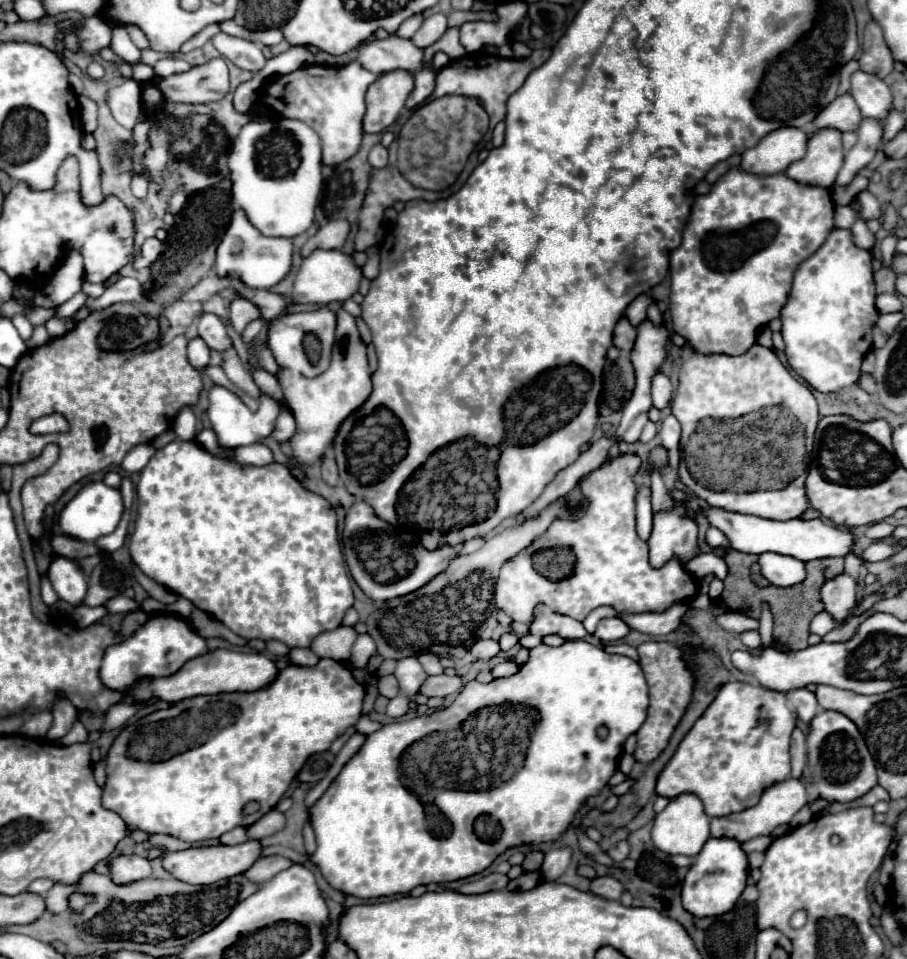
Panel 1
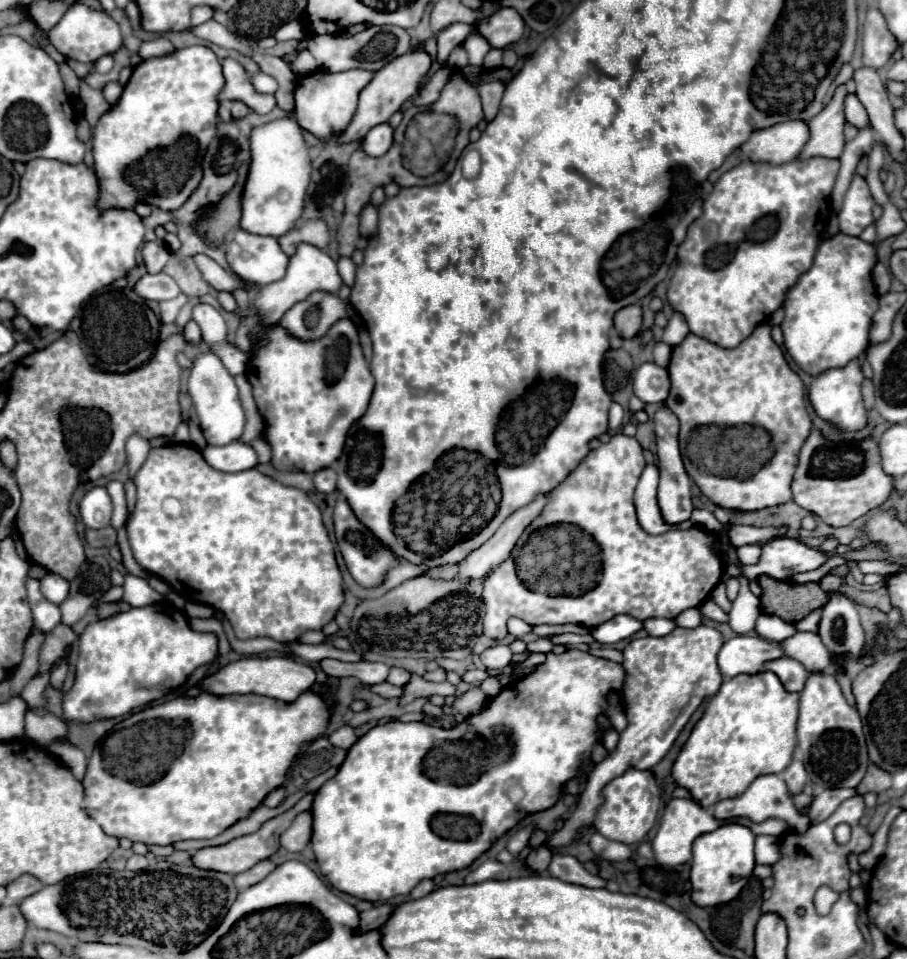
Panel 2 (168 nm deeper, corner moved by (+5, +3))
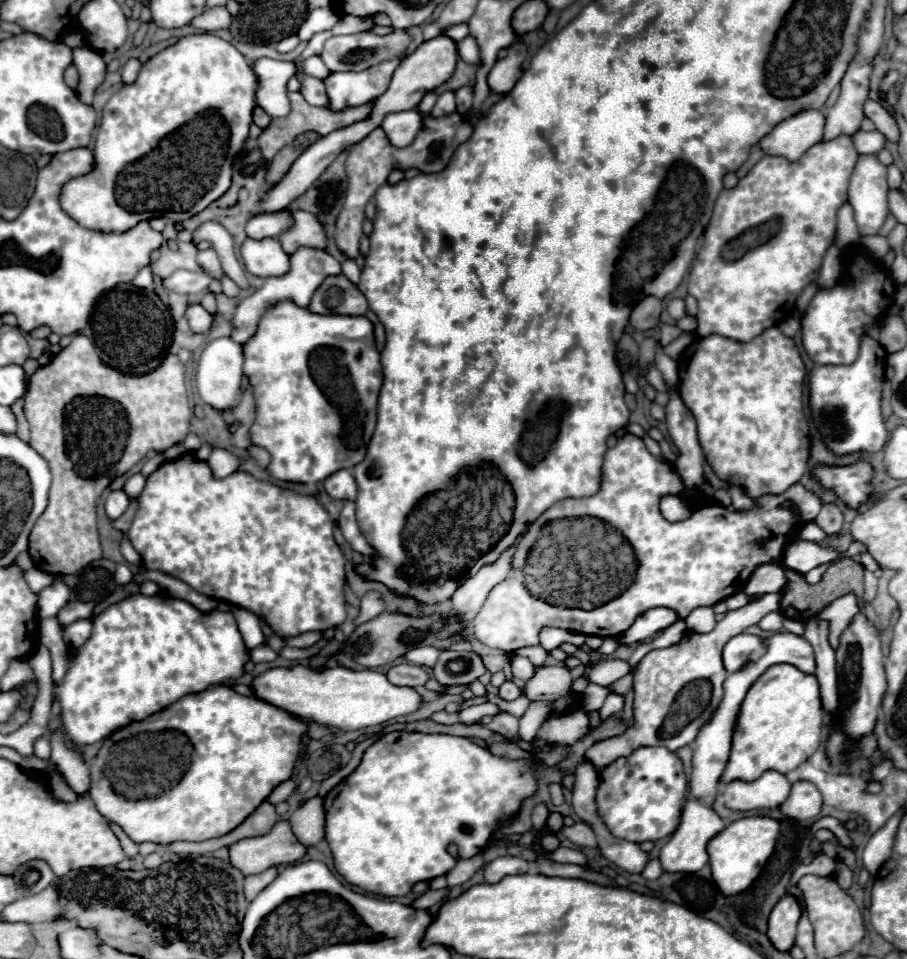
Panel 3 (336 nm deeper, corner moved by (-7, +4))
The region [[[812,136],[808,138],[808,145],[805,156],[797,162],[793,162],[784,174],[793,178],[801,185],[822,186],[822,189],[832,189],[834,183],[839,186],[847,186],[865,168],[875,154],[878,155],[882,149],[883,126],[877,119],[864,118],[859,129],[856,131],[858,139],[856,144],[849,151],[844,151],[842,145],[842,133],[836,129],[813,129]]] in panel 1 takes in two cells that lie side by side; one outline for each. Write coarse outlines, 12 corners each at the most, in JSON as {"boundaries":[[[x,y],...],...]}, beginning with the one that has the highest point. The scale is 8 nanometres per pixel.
{"boundaries":[[[864,118],[836,176],[847,186],[882,149],[883,126]],[[813,129],[805,156],[784,174],[832,189],[844,164],[842,133]]]}

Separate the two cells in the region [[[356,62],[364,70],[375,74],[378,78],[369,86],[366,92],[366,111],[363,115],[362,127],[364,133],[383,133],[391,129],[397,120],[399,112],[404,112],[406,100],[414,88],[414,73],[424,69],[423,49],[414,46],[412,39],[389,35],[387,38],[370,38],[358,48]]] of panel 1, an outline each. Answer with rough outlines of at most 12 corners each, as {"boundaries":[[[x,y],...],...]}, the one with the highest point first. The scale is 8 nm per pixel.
{"boundaries":[[[370,38],[356,62],[377,77],[391,70],[425,68],[412,39]],[[414,73],[380,74],[366,92],[364,133],[391,129]]]}

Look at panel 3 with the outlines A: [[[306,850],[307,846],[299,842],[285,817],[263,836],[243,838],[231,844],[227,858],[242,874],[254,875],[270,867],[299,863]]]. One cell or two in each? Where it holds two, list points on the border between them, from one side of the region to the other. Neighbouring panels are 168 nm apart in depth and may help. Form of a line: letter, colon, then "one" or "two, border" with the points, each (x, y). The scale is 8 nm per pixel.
A: one

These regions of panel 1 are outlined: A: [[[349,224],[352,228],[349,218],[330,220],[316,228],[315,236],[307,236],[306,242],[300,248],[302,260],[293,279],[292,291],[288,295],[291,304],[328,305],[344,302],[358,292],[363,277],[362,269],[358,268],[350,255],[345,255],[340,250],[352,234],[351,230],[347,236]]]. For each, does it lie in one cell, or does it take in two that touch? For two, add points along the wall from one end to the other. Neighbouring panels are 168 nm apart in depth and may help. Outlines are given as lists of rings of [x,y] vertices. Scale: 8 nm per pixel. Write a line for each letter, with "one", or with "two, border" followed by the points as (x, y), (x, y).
A: two, border (339, 249), (318, 248), (302, 258)

